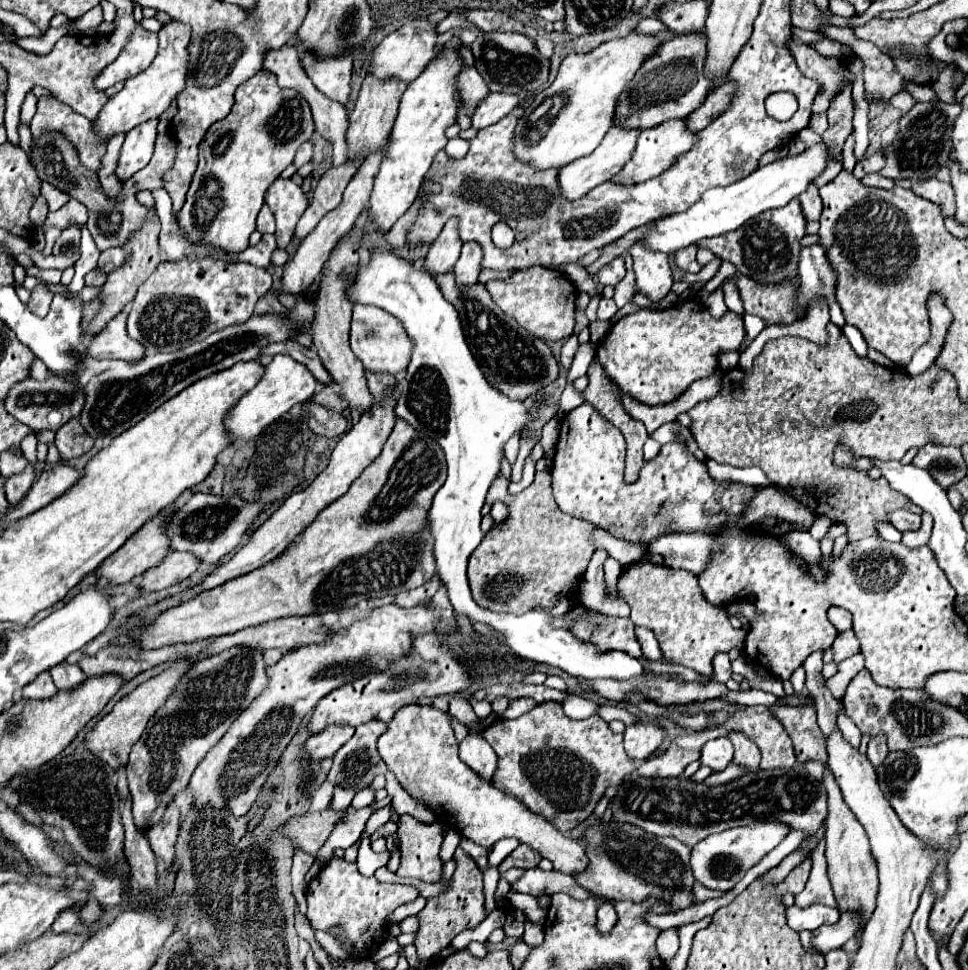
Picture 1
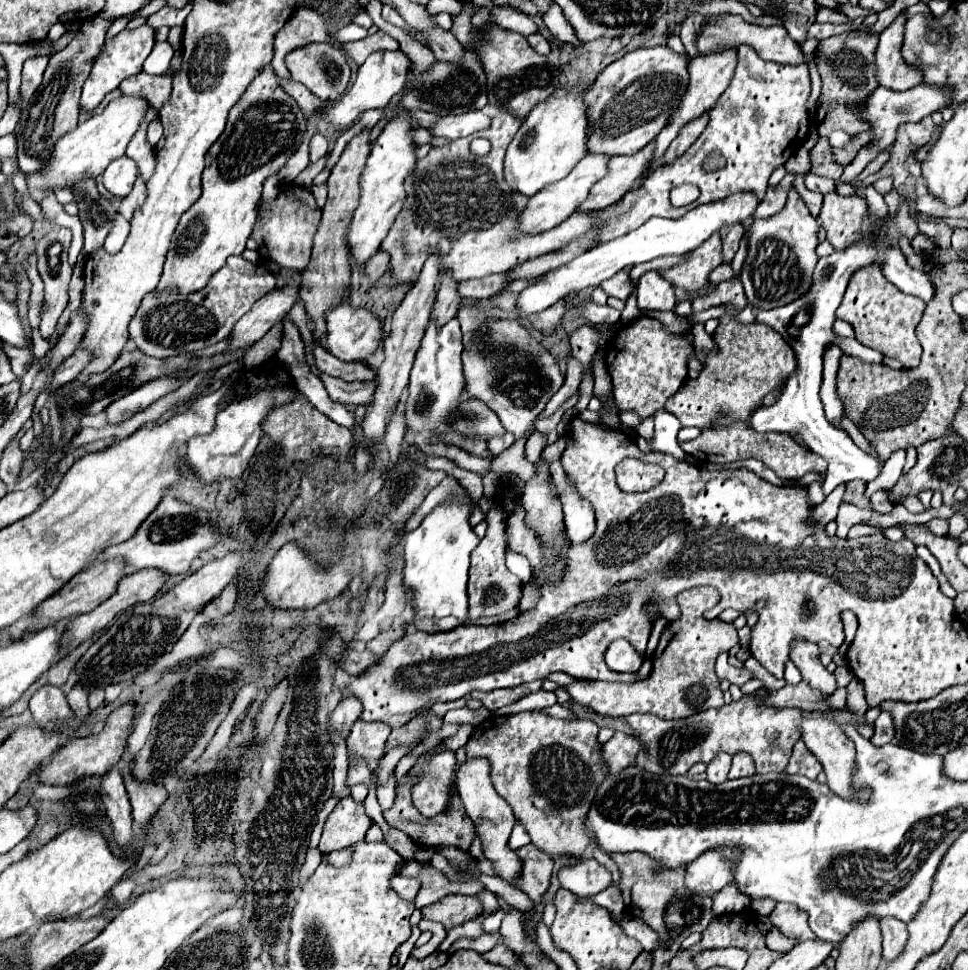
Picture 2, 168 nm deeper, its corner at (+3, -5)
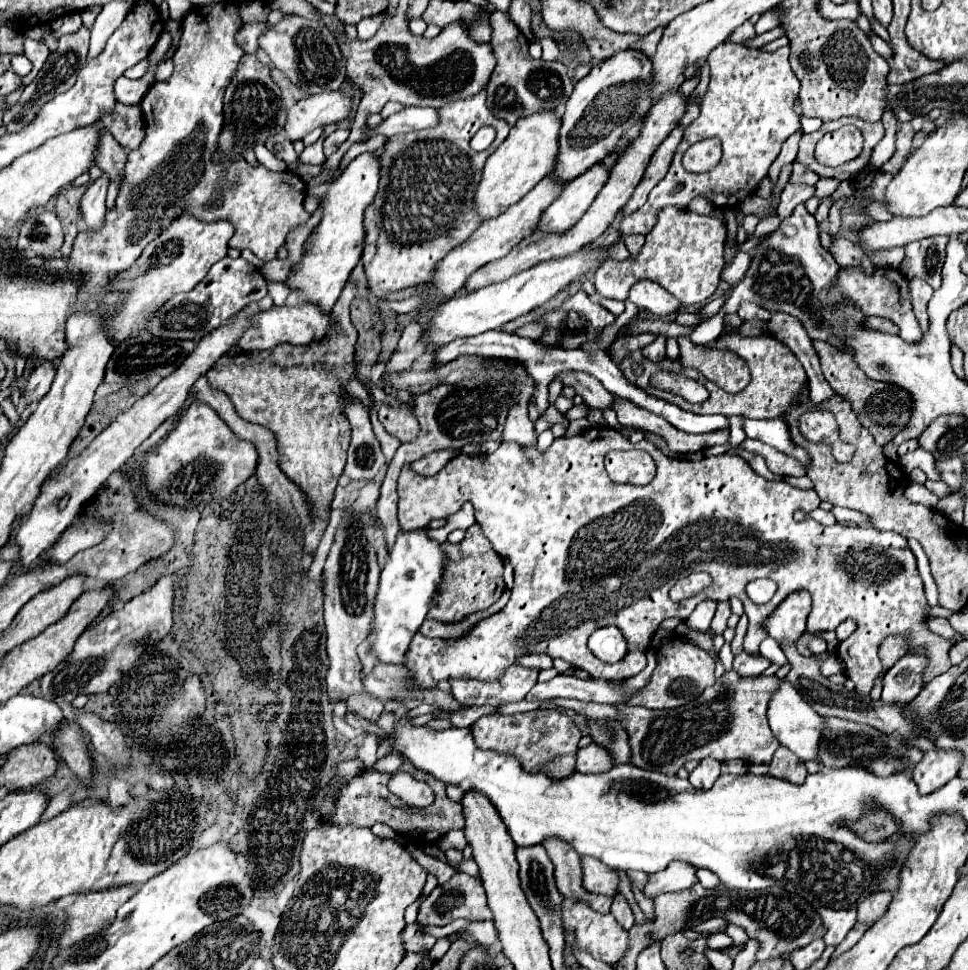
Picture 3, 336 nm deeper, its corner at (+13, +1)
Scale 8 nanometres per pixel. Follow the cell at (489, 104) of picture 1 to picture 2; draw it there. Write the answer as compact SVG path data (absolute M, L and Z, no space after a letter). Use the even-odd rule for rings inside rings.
M474 110L474 112L458 114L458 116L442 116L428 130L436 138L456 140L462 136L470 136L478 130L484 130L488 128L488 124L490 124L490 118L482 110Z

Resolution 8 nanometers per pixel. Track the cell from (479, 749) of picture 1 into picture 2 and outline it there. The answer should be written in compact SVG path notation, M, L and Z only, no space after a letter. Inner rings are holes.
M480 758L468 760L458 772L456 788L458 788L458 794L464 802L464 806L466 806L466 814L472 818L472 822L476 826L478 838L482 842L484 858L494 864L496 876L500 876L502 880L514 884L514 878L518 878L520 870L522 870L520 856L516 852L512 852L512 848L508 848L508 838L512 834L516 818L514 818L514 812L508 806L508 802L504 802L504 798L500 798L500 794L496 794L496 790L492 786L490 764L486 760L480 760Z

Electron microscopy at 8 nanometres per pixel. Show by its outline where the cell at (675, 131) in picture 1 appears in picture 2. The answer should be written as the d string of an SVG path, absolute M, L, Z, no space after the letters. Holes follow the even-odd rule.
M646 146L632 156L610 158L606 176L592 186L588 198L578 206L578 212L602 210L618 202L628 192L628 188L646 174L644 170L648 170L648 162L652 160L652 150L654 146Z

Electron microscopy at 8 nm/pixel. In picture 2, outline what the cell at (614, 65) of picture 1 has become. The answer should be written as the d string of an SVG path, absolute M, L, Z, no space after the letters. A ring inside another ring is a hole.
M584 90L554 94L548 102L538 104L522 122L504 158L504 180L508 186L524 196L534 196L544 186L562 180L586 154L586 106L582 102Z

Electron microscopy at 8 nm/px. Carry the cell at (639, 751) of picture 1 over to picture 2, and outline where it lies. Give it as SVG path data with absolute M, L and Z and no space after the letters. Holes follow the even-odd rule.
M616 732L604 746L602 746L602 760L608 766L610 774L618 774L626 766L630 766L638 752L642 750L642 744L636 742L634 736L628 736L624 732Z

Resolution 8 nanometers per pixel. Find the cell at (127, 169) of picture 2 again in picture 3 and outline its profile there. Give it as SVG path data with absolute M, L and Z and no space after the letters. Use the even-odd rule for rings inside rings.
M102 176L96 182L90 184L90 188L86 190L86 194L80 200L80 212L82 212L82 220L86 224L86 230L94 230L100 228L104 224L104 214L106 214L106 192L110 186L110 178Z

